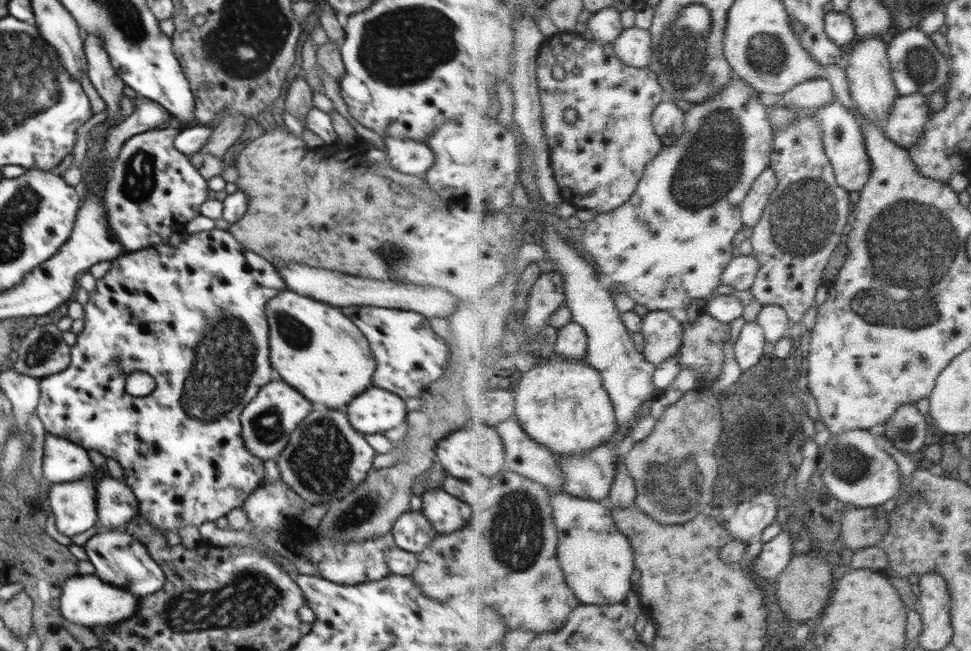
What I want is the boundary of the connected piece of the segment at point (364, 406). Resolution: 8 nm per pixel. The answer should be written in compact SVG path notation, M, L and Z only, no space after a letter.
M368 388L346 408L350 424L363 434L383 433L407 422L404 400L382 388Z

